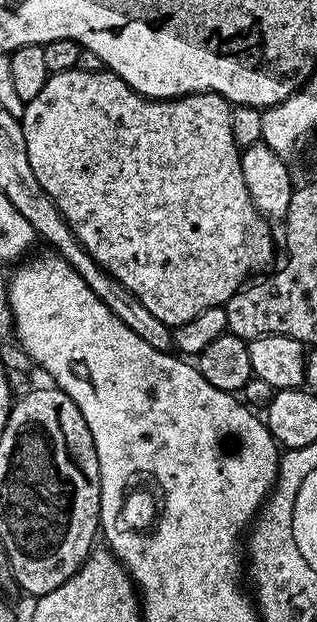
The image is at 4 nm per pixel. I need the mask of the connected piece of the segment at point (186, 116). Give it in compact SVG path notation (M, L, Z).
M73 67L67 69L66 72L50 75L49 81L43 86L43 90L39 90L39 94L35 94L35 98L31 98L26 103L25 113L19 118L21 129L23 130L23 138L27 142L27 159L31 162L31 170L35 174L35 182L39 182L39 186L43 186L43 190L47 190L47 194L57 204L57 208L63 214L63 218L69 223L70 230L77 235L77 241L85 247L87 254L91 254L91 258L95 258L95 262L101 269L105 272L110 272L119 282L123 282L123 286L127 286L127 290L131 290L131 294L135 294L139 298L139 302L143 302L143 306L147 306L147 310L151 310L151 314L155 314L155 318L159 318L159 322L170 326L186 324L191 322L191 318L195 318L195 314L203 314L204 311L211 310L212 307L224 306L252 277L249 276L252 272L257 272L260 268L267 267L273 260L273 236L269 233L271 224L256 208L256 204L252 201L252 196L247 190L247 184L243 178L243 166L241 165L242 149L238 148L235 142L235 134L231 134L232 113L233 108L229 101L224 100L223 97L214 92L196 92L190 96L176 96L173 100L151 100L148 96L140 96L134 88L127 86L127 82L120 80L114 72L108 70L84 72L79 67Z

